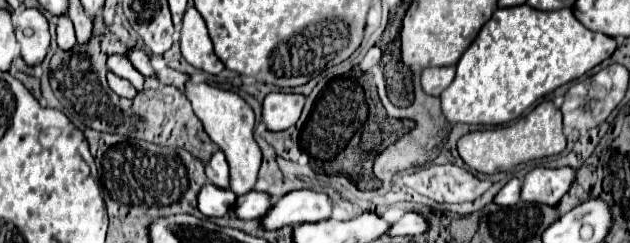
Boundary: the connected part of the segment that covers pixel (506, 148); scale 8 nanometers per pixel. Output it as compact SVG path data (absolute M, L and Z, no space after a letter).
M545 100L535 106L525 118L519 118L515 124L495 130L479 130L469 132L457 142L457 152L465 160L467 166L481 174L505 172L521 162L529 162L535 158L547 158L553 154L561 154L565 150L565 136L561 130L561 110L555 108L553 102Z

